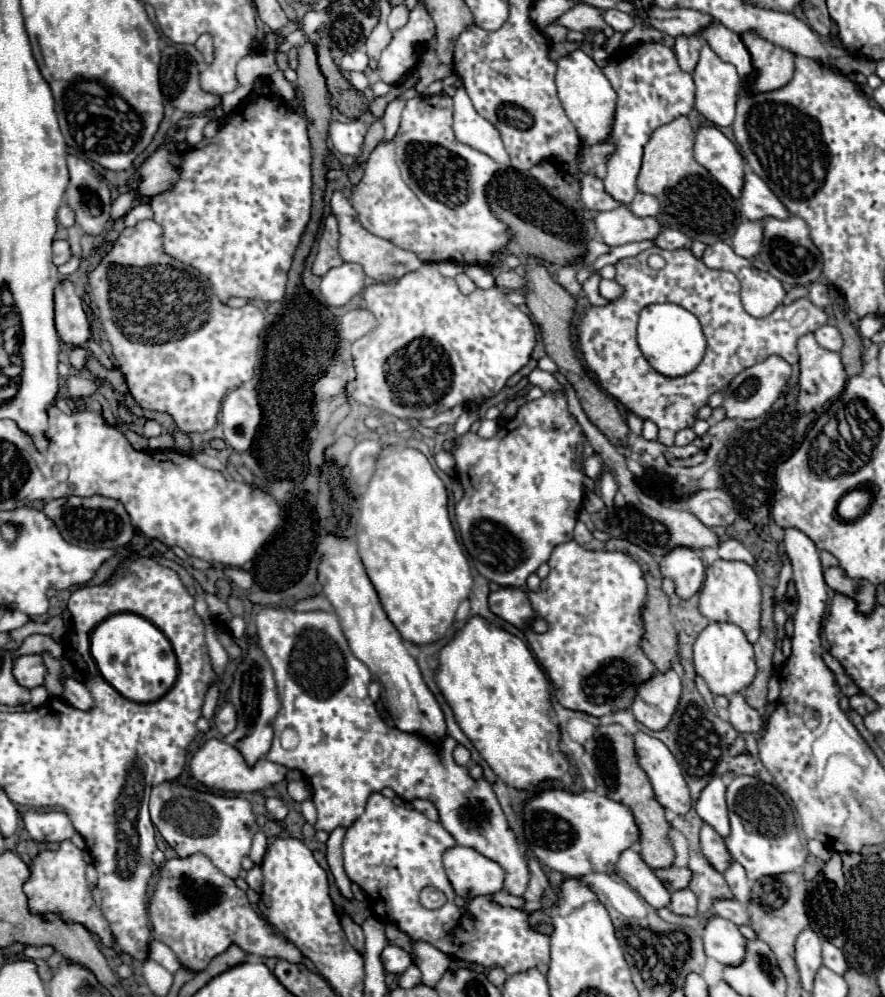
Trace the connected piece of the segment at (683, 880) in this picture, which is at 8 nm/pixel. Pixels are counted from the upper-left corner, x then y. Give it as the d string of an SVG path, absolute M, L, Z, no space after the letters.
M666 867L666 869L658 869L656 875L660 877L660 881L662 881L670 891L688 887L690 877L692 877L692 873L690 873L688 867L682 867L682 869L678 869L678 867Z

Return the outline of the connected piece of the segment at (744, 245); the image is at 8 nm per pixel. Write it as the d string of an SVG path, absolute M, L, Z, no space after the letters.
M744 221L738 225L732 247L740 257L756 257L760 253L760 237L764 237L764 229L760 229L760 221Z

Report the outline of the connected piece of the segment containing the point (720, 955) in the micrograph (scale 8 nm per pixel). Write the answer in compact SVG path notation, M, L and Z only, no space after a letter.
M714 917L704 929L704 951L722 965L740 965L744 961L746 943L748 939L728 919Z

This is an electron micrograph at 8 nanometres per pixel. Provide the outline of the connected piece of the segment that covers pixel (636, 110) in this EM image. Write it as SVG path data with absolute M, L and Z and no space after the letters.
M664 43L638 45L622 55L612 55L602 69L608 81L614 81L614 91L618 93L616 121L612 131L612 143L616 143L616 153L608 161L608 173L604 179L606 191L614 201L630 205L636 195L636 177L640 173L642 149L654 129L670 123L680 115L688 115L694 107L694 81L690 73L684 73L676 61L676 55Z

